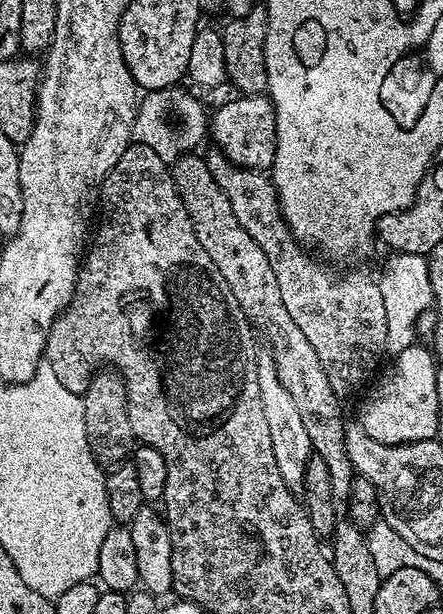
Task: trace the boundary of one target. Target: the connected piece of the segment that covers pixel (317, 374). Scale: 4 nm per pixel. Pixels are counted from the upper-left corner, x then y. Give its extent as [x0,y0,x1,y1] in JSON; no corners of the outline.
[172,152,357,514]

